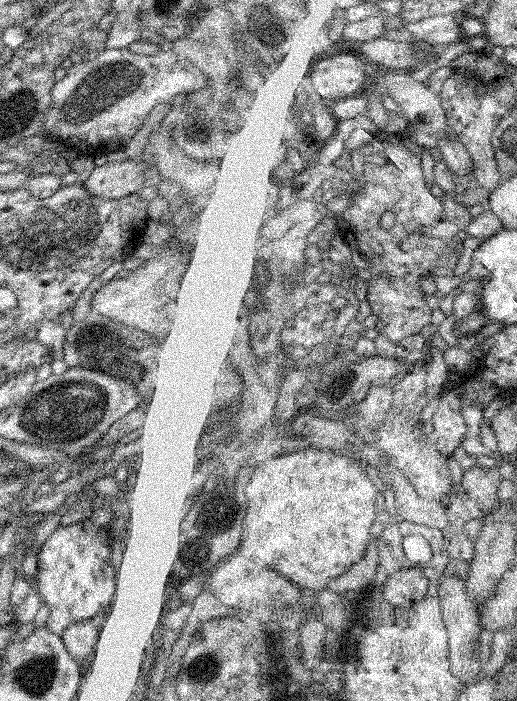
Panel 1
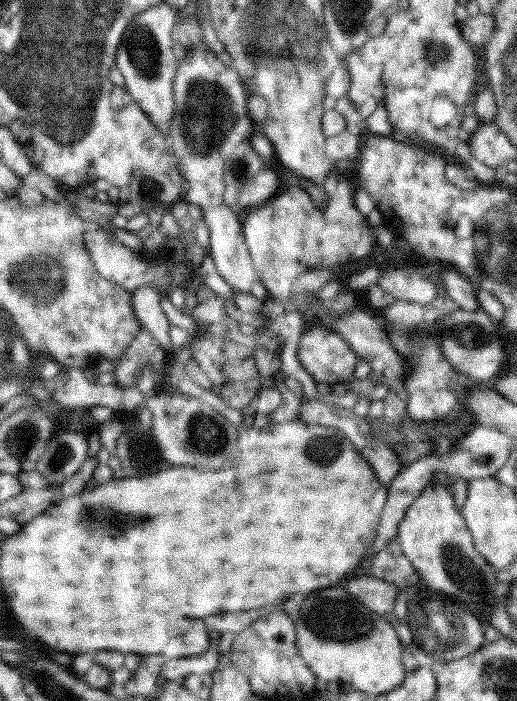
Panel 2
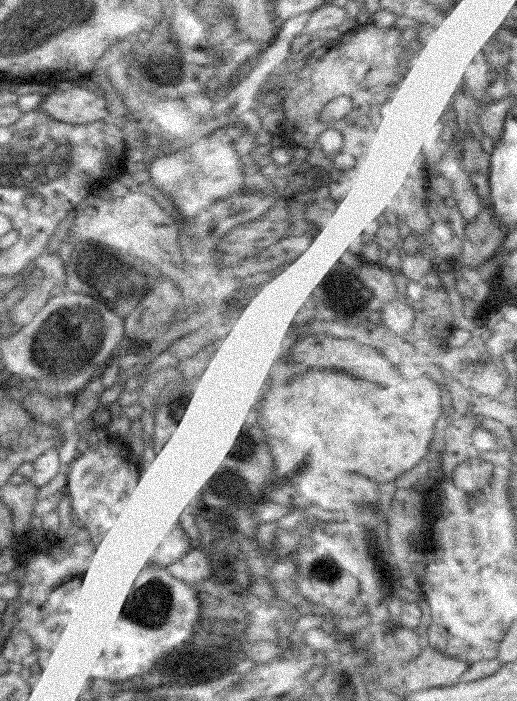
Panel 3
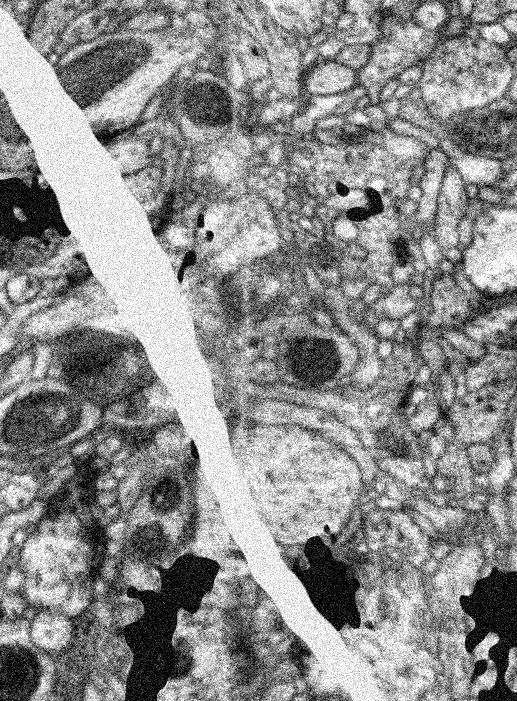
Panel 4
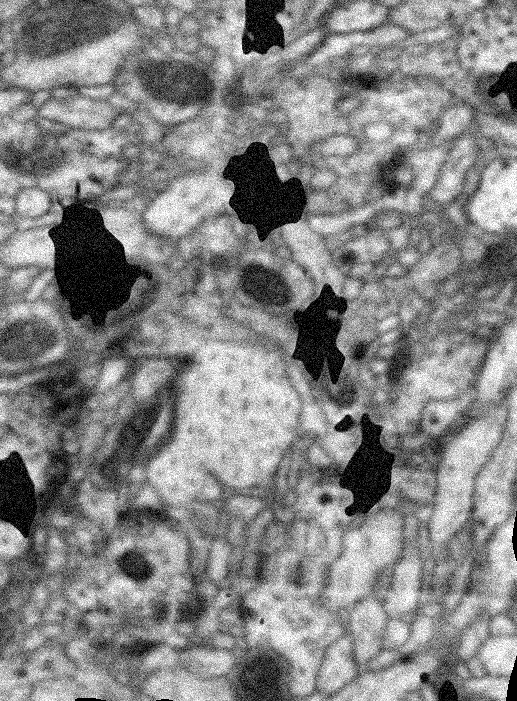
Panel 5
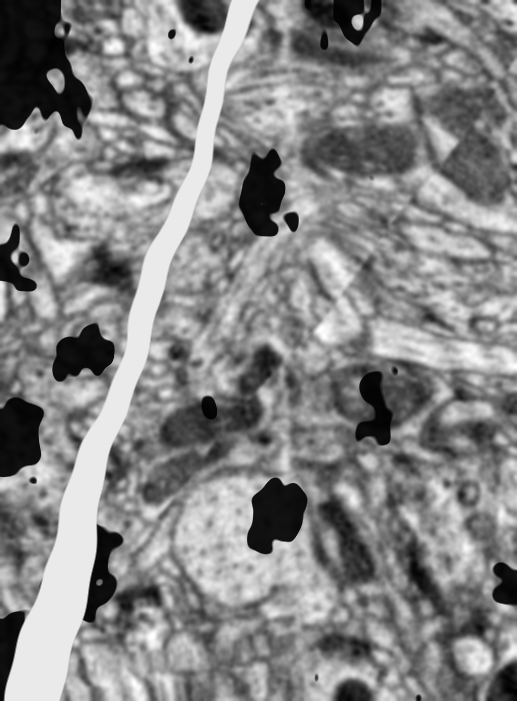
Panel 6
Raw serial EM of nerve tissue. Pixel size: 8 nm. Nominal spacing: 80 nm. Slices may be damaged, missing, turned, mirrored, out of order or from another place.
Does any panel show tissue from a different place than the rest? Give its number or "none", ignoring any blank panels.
2

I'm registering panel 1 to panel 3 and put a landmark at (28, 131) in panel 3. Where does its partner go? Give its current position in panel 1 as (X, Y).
(59, 211)

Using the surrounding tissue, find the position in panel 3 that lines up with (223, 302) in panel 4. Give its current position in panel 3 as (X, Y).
(181, 242)

